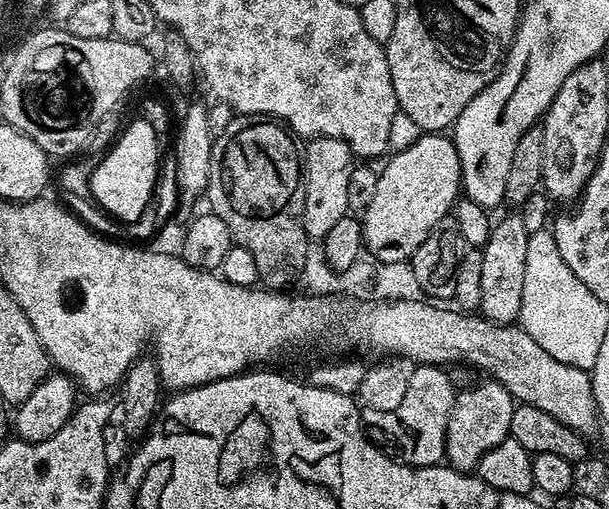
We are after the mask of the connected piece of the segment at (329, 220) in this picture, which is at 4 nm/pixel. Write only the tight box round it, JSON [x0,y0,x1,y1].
[303,137,351,241]

